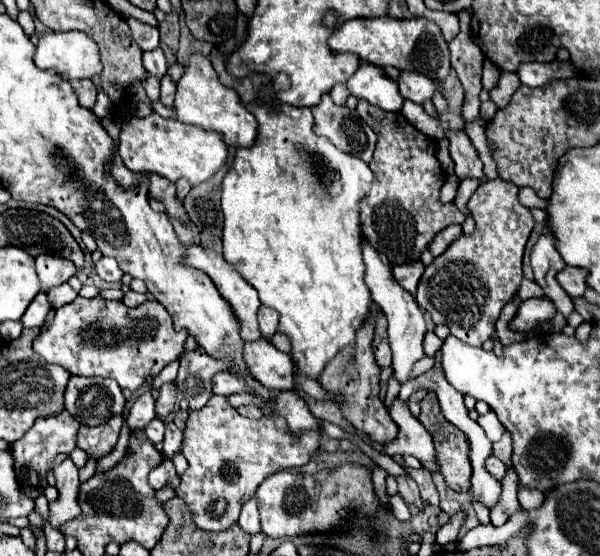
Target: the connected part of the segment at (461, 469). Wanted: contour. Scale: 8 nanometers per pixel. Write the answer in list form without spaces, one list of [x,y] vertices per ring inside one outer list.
[[[427,392],[427,396],[421,400],[419,422],[427,428],[427,432],[433,438],[435,460],[439,460],[439,472],[443,474],[447,486],[453,488],[455,492],[469,492],[469,488],[471,488],[471,460],[469,460],[467,436],[463,436],[463,432],[459,428],[455,428],[451,422],[447,422],[443,418],[439,402],[437,402],[437,396],[433,392]]]

